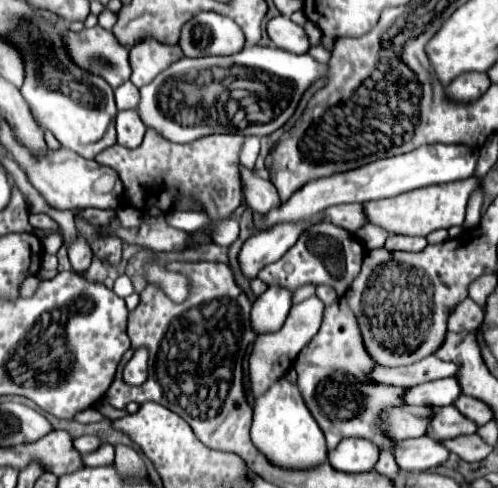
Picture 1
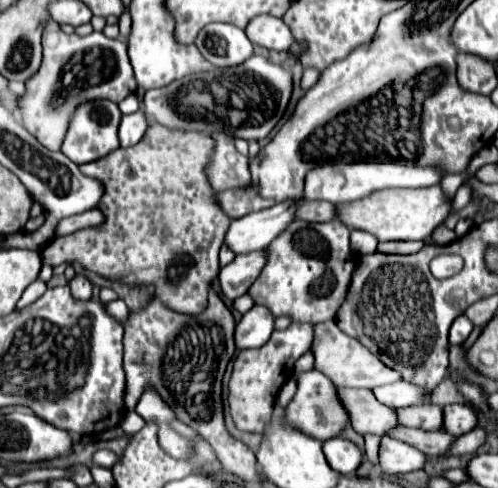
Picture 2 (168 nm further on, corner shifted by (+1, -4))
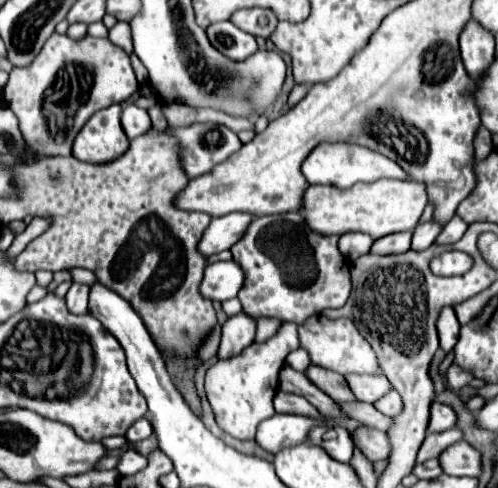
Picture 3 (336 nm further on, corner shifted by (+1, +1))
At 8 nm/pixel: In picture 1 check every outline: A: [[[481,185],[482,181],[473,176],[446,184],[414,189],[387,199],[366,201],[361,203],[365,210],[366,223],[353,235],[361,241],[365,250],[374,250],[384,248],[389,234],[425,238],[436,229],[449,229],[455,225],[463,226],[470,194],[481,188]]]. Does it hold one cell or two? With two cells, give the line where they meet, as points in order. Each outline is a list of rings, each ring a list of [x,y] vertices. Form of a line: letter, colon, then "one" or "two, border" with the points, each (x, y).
A: two, border (366, 222), (381, 226), (389, 233)

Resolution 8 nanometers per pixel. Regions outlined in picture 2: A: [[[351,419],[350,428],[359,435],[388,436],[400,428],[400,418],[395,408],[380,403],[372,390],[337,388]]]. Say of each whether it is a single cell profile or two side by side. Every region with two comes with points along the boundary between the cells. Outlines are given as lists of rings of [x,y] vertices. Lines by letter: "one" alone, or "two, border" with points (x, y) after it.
A: one

